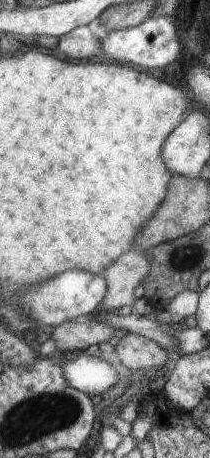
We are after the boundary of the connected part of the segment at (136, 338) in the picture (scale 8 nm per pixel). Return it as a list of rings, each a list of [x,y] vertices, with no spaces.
[[[129,332],[119,335],[115,349],[123,365],[132,371],[162,366],[167,359],[167,351],[156,341]]]

